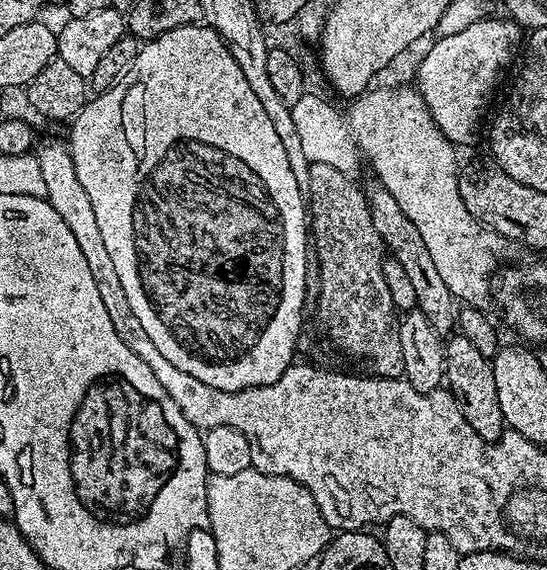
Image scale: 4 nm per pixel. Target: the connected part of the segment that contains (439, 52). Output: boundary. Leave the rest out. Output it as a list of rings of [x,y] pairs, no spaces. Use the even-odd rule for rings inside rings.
[[[489,17],[474,23],[471,27],[466,27],[465,31],[437,38],[437,42],[429,49],[418,67],[417,81],[414,82],[415,88],[422,95],[434,123],[438,123],[438,127],[442,131],[442,135],[446,135],[446,139],[457,147],[468,145],[475,139],[476,132],[480,129],[480,120],[483,119],[484,112],[488,109],[488,100],[491,99],[496,84],[499,83],[504,69],[512,59],[520,29],[515,22],[502,19]]]

